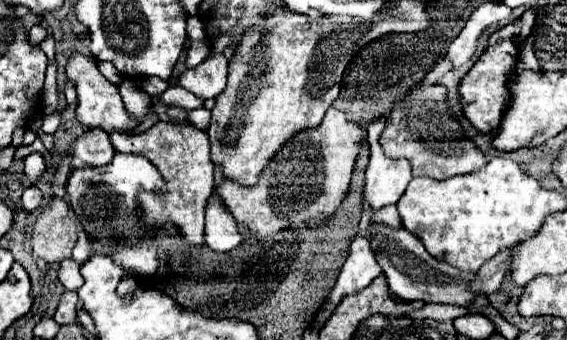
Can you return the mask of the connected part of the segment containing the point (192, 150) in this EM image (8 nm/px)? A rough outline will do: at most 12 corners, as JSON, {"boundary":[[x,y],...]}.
{"boundary":[[157,122],[113,131],[117,152],[145,156],[165,180],[139,190],[147,228],[171,222],[203,246],[215,186],[207,132]]}

